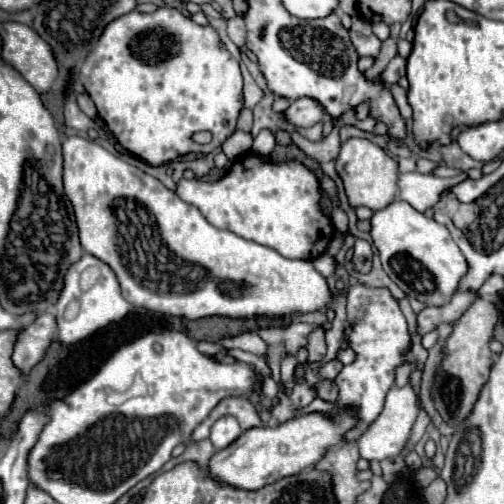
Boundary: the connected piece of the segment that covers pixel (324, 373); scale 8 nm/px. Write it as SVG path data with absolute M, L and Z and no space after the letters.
M334 359L330 362L322 363L322 365L320 365L320 369L318 369L318 373L320 373L320 377L322 377L322 379L334 379L334 377L338 375L340 367L342 367L342 363L337 359Z

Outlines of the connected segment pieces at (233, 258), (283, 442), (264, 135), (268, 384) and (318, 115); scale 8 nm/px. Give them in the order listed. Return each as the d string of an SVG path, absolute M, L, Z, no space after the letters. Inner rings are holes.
M72 135L72 137L66 137L62 141L62 153L64 153L64 191L66 191L66 197L72 201L72 207L74 207L74 213L76 213L76 223L78 223L78 229L80 229L80 243L84 247L86 253L102 259L104 263L108 263L116 277L118 277L118 283L122 287L122 295L128 303L132 305L142 305L146 307L148 311L154 311L154 313L160 313L160 315L178 315L178 317L186 317L186 319L200 319L200 317L210 317L210 315L222 315L222 317L252 317L252 315L268 315L268 317L278 317L278 315L288 315L292 311L298 311L298 313L308 313L308 311L316 311L320 307L324 307L328 301L330 301L330 291L328 291L328 285L326 285L326 279L314 269L312 261L306 261L306 259L288 259L288 257L282 257L280 253L276 253L274 249L270 247L264 247L264 245L258 245L254 241L246 241L242 237L238 237L236 233L228 231L228 229L218 229L214 225L210 225L202 213L190 205L190 203L184 203L174 191L170 191L168 187L164 187L158 179L138 171L136 167L124 163L122 159L114 157L110 151L106 151L104 147L100 147L98 143L94 141L88 141L88 139L82 139L78 135ZM154 239L154 245L152 245L152 251L150 251L150 257L146 261L140 261L140 253L136 253L136 249L142 249L142 241L150 241L152 243Z
M310 413L302 417L294 417L276 427L256 427L244 431L232 445L222 451L216 451L208 463L208 475L222 483L232 485L236 489L254 491L264 485L276 483L282 477L296 475L306 467L312 467L328 447L342 441L346 429L356 423L354 413L338 413L334 419L324 417L320 413Z
M262 131L262 133L258 133L258 137L254 139L252 153L258 155L260 159L268 161L268 159L270 159L270 153L272 153L272 149L274 149L274 145L276 145L274 135L272 135L270 131Z
M266 377L266 379L264 379L264 397L262 397L262 405L268 407L268 409L272 409L270 399L276 397L278 391L280 391L280 385L278 385L272 377Z
M302 97L296 99L294 103L290 103L290 107L284 111L284 119L288 123L292 123L294 127L312 127L314 123L318 123L322 117L326 115L326 111L312 99Z

